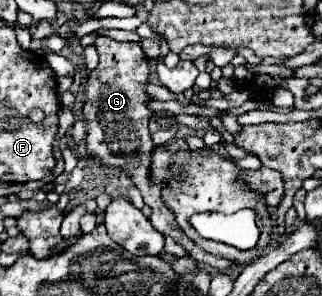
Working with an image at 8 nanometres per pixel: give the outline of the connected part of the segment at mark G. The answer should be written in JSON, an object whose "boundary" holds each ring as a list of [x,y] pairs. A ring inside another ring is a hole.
{"boundary":[[[99,36],[97,42],[97,52],[99,52],[99,64],[95,70],[91,70],[89,78],[87,78],[87,100],[83,106],[83,114],[87,120],[87,156],[95,158],[97,162],[105,164],[105,166],[119,166],[123,170],[127,170],[127,174],[131,176],[133,184],[139,188],[143,200],[147,206],[151,206],[153,214],[149,216],[151,224],[163,234],[163,236],[171,236],[179,246],[185,248],[185,252],[199,264],[211,266],[217,272],[223,272],[231,268],[233,262],[227,258],[207,254],[205,250],[201,250],[195,242],[191,242],[183,230],[177,228],[175,224],[175,216],[171,214],[171,210],[163,204],[161,200],[161,184],[149,184],[147,176],[149,176],[149,162],[151,162],[151,150],[153,150],[153,142],[151,136],[147,132],[147,122],[151,118],[151,110],[145,106],[145,102],[149,100],[149,96],[143,92],[143,84],[147,82],[147,74],[149,74],[149,66],[147,66],[147,58],[141,52],[137,42],[117,42],[105,36]]]}

